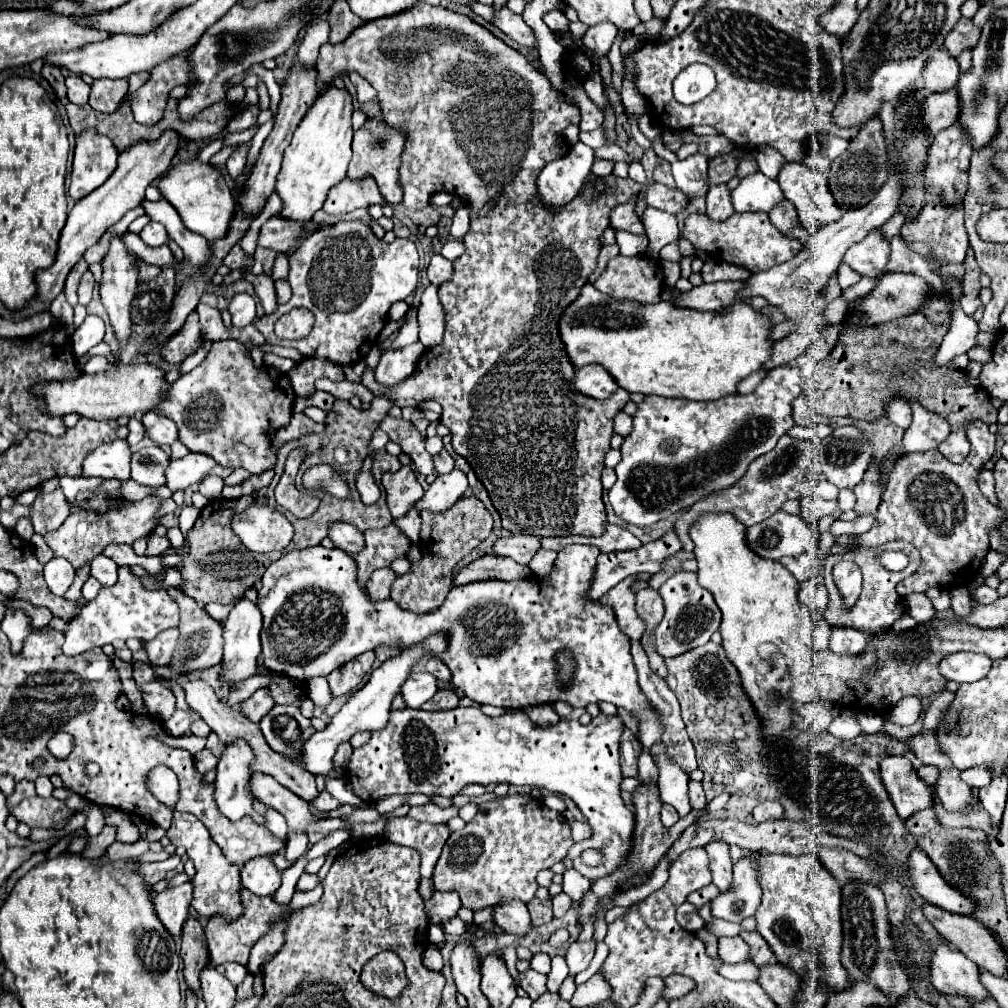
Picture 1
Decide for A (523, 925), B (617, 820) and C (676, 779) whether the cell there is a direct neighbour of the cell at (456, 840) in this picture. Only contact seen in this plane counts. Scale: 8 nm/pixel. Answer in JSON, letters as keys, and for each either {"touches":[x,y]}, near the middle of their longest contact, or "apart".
{"A":{"touches":[511,900]},"B":{"touches":[569,848]},"C":"apart"}

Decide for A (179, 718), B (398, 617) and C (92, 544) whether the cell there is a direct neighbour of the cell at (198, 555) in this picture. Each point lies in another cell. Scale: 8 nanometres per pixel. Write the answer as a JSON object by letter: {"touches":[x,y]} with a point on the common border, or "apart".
{"A":"apart","B":{"touches":[270,565]},"C":"apart"}

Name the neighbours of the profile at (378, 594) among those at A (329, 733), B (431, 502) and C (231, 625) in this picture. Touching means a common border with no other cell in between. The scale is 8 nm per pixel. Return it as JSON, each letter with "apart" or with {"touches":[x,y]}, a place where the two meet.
{"A":"apart","B":"apart","C":"apart"}

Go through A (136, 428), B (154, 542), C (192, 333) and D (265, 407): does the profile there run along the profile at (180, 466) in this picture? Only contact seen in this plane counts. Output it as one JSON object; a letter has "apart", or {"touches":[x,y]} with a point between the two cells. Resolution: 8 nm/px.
{"A":"apart","B":"apart","C":"apart","D":{"touches":[205,454]}}

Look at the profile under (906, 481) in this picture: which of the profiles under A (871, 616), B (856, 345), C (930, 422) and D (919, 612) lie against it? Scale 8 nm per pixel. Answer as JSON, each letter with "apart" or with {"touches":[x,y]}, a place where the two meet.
{"A":{"touches":[914,571]},"B":{"touches":[977,420]},"C":{"touches":[922,451]},"D":{"touches":[914,592]}}

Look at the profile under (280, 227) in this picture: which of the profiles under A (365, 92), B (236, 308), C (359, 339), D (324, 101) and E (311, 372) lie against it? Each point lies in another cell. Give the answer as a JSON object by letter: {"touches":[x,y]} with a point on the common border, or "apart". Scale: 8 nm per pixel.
{"A":"apart","B":"apart","C":{"touches":[310,235]},"D":{"touches":[292,220]},"E":"apart"}

